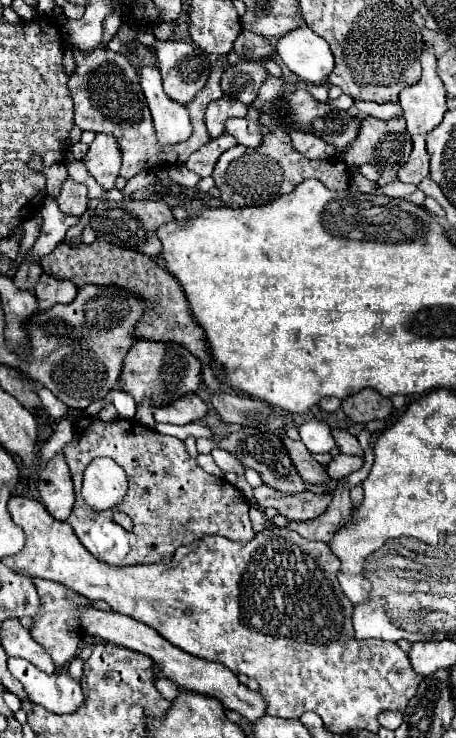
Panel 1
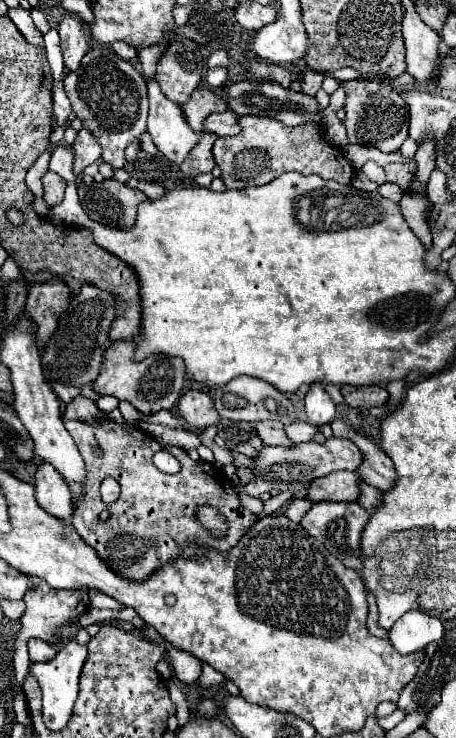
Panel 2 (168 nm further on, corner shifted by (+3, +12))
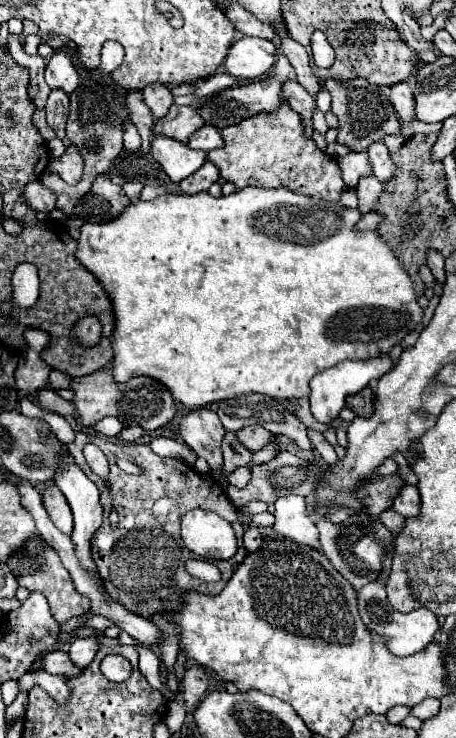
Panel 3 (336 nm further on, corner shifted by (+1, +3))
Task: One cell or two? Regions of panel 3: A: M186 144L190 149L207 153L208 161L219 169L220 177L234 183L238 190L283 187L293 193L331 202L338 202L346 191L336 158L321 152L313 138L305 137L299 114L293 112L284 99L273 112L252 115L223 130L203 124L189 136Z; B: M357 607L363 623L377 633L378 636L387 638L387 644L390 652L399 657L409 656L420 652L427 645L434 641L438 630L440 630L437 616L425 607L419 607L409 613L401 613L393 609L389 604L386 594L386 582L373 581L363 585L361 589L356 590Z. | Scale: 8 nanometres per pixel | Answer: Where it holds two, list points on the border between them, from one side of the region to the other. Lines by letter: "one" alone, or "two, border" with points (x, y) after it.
A: two, border (220, 130), (223, 144), (207, 153)
B: one

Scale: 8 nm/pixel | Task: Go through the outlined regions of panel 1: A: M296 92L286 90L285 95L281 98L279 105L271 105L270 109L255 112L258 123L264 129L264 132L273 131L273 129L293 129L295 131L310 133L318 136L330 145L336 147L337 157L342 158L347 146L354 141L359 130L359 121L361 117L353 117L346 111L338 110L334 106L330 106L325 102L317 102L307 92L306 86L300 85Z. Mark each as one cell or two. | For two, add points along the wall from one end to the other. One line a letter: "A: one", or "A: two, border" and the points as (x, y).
A: one

